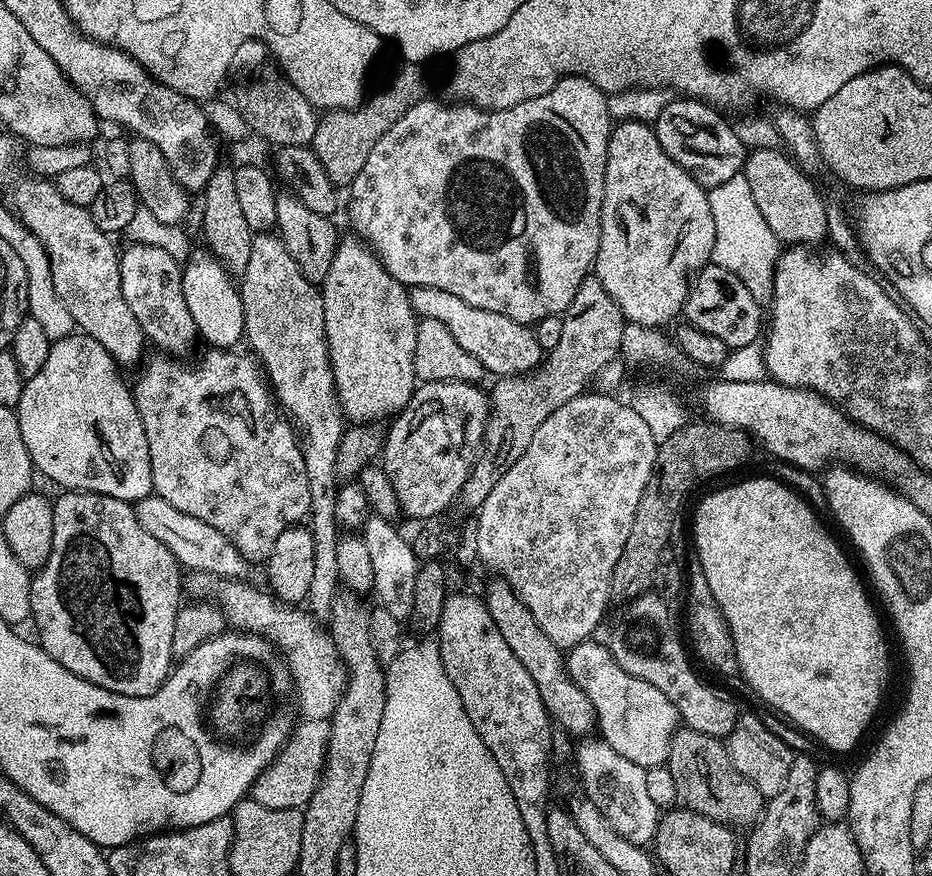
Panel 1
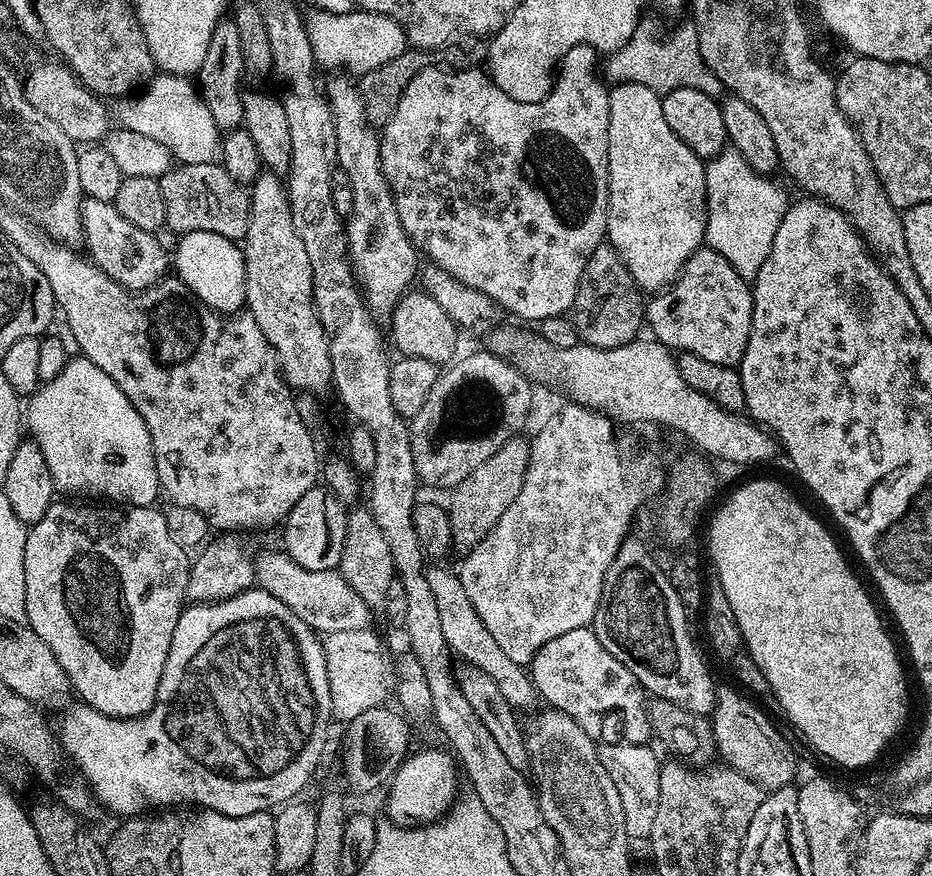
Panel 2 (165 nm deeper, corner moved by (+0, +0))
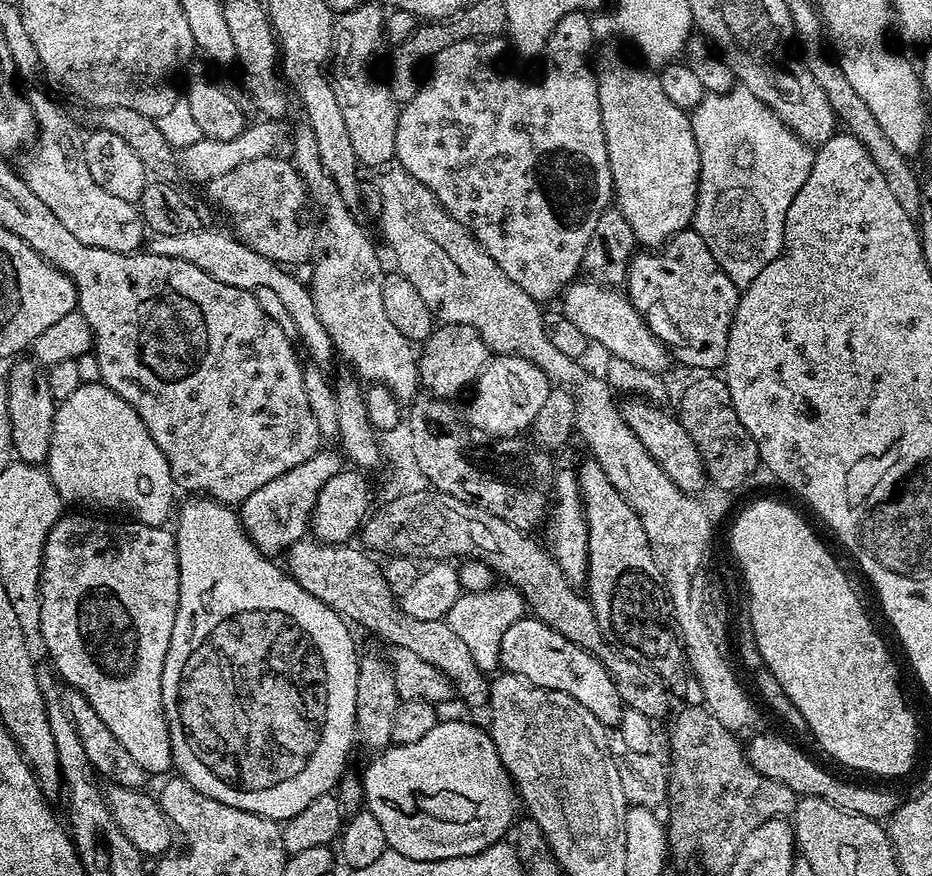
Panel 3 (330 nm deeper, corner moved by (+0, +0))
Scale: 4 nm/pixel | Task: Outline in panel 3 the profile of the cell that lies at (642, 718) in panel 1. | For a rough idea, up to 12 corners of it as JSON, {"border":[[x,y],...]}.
{"border":[[542,621],[502,634],[500,662],[598,722],[625,706],[606,666]]}

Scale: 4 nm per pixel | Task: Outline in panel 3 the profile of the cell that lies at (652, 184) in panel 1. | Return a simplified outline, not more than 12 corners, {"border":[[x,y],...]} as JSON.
{"border":[[620,52],[594,75],[615,207],[656,250],[692,223],[689,113]]}

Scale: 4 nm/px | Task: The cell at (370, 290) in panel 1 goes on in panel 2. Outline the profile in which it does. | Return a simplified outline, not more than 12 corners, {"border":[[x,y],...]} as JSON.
{"border":[[332,74],[348,258],[373,317],[418,276],[357,81]]}

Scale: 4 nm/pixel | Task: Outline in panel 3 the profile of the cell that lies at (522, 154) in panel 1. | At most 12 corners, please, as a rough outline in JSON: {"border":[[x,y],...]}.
{"border":[[584,12],[431,61],[405,168],[538,302],[614,200]]}

